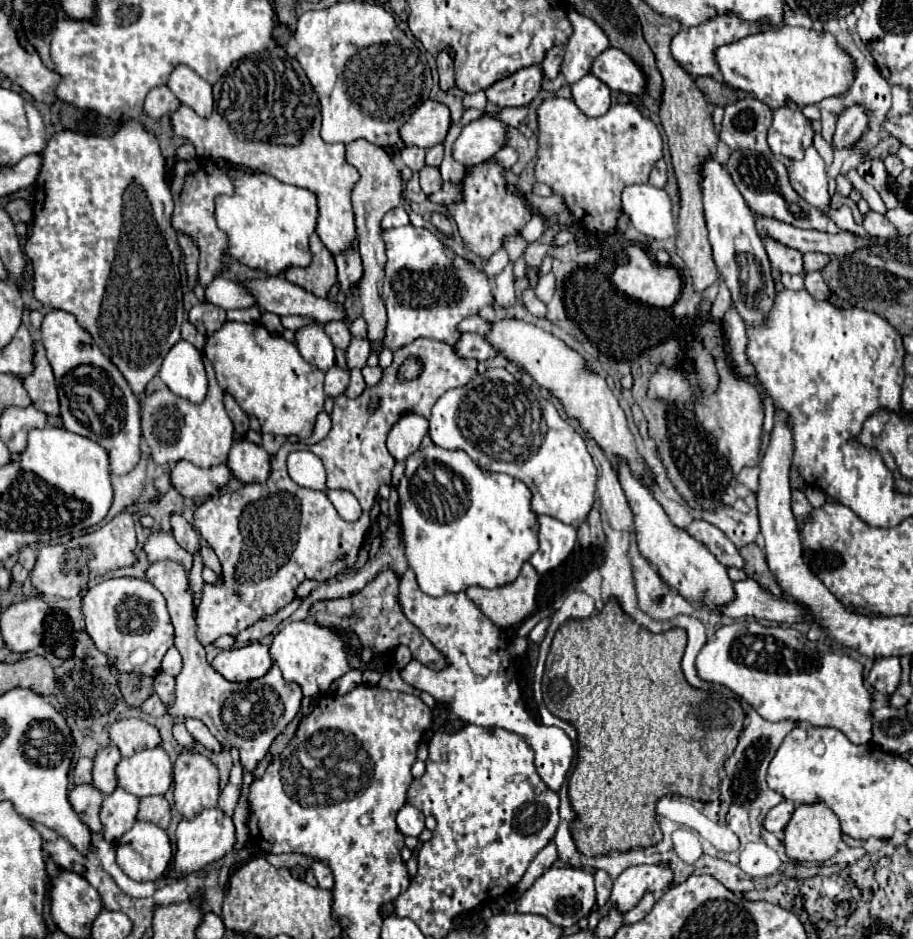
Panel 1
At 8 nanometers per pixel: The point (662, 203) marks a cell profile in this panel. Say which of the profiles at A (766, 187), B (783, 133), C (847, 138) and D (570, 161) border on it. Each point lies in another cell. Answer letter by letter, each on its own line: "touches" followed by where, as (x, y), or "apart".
A: apart
B: apart
C: apart
D: touches (621, 191)

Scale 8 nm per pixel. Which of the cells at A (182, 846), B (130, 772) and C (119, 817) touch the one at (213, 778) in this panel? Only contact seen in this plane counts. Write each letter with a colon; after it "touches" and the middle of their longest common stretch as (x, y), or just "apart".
A: touches (200, 812)
B: touches (172, 773)
C: apart

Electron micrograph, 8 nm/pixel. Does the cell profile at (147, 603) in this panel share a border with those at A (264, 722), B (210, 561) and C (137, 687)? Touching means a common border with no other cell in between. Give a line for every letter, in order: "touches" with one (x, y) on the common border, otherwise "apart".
A: touches (166, 607)
B: apart
C: touches (133, 672)

